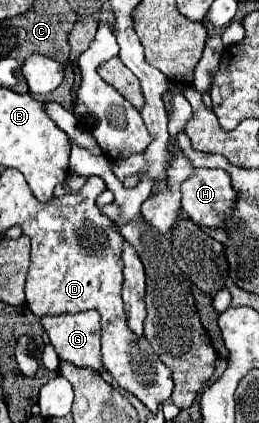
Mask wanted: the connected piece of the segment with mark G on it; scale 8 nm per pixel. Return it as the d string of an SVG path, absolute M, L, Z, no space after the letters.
M86 310L80 314L66 314L66 316L44 316L42 326L50 336L52 346L60 360L70 362L74 366L90 368L96 374L104 372L104 362L100 354L100 314L96 310Z

